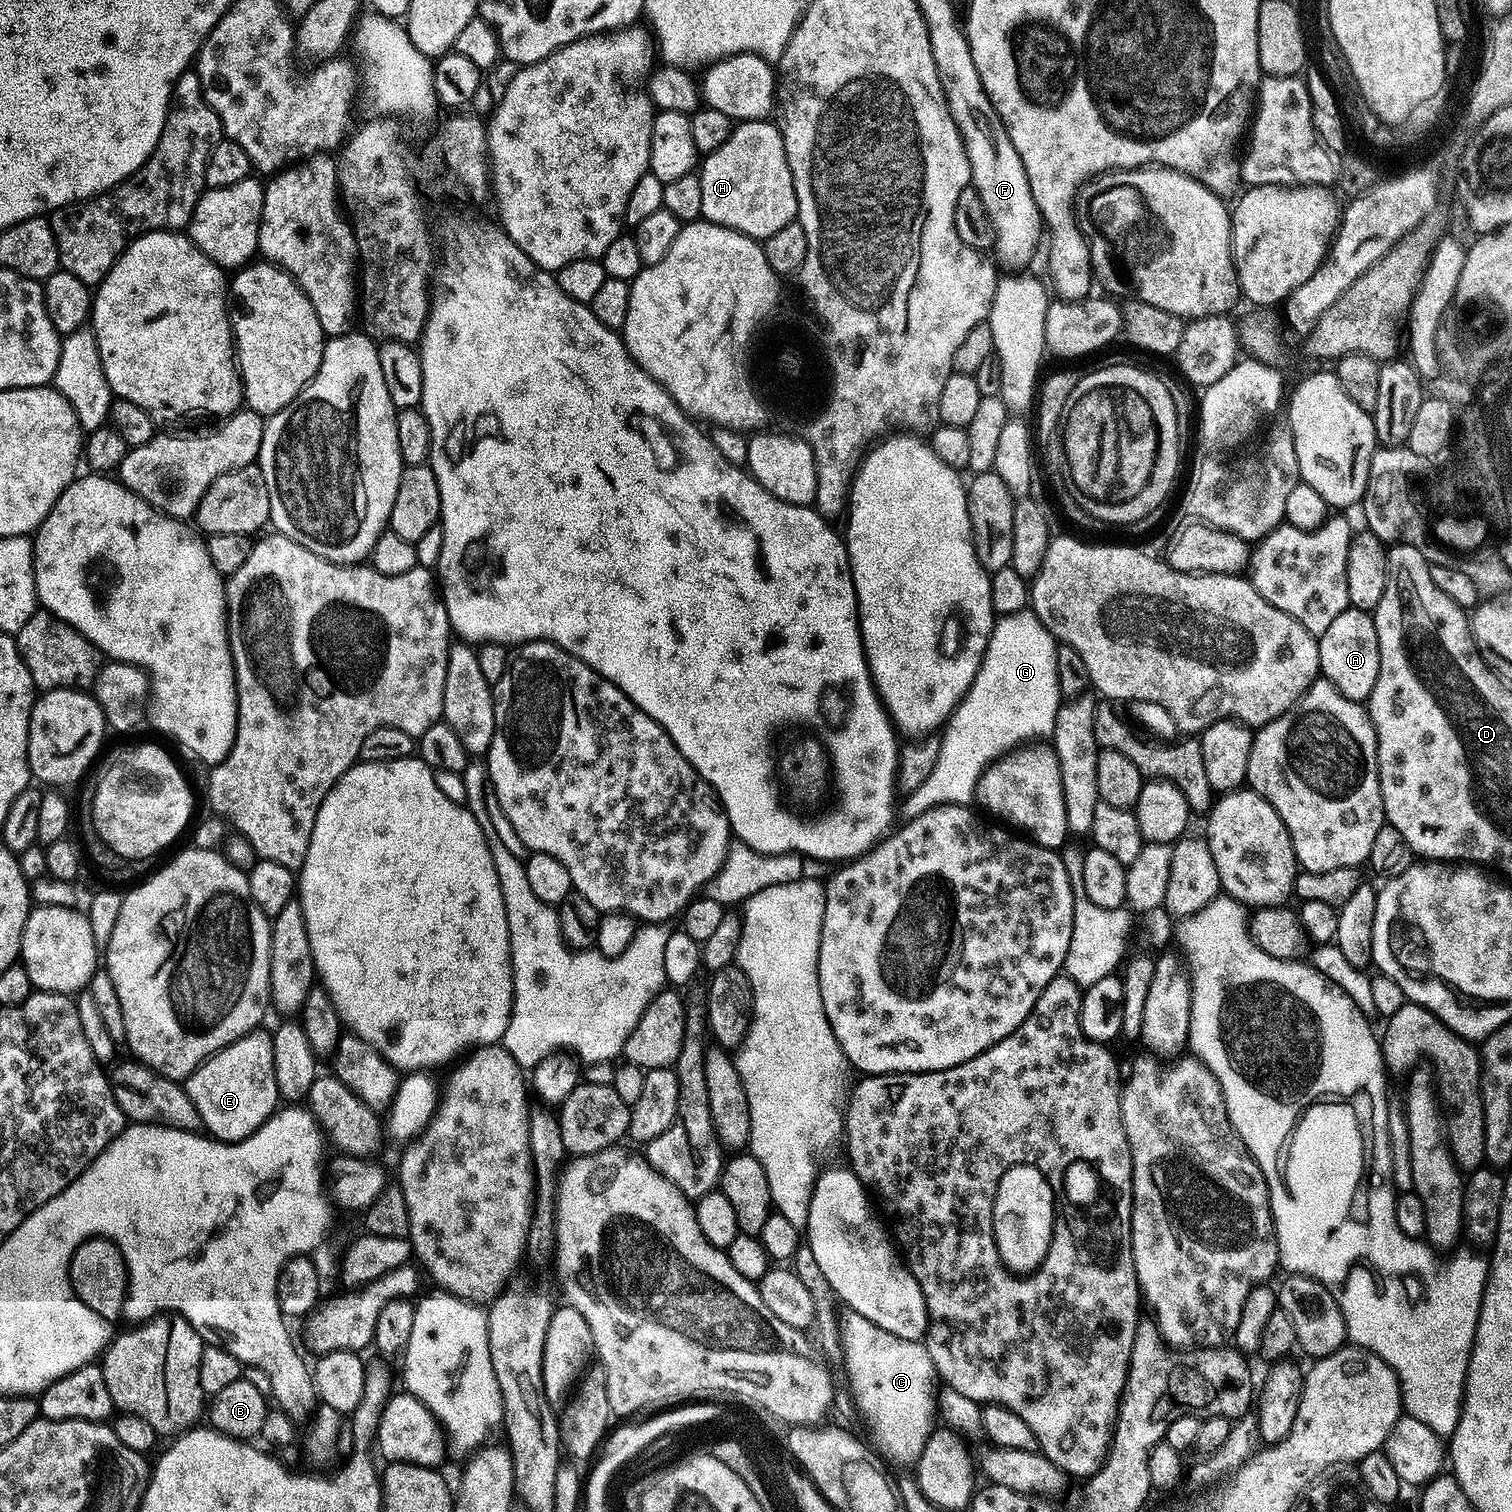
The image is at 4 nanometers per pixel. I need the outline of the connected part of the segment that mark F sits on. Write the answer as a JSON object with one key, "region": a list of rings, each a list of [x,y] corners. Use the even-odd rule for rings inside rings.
{"region":[[[994,132],[988,136],[960,137],[966,146],[966,156],[970,158],[971,187],[976,189],[978,198],[982,198],[982,206],[986,206],[986,214],[990,214],[990,222],[994,226],[995,259],[1001,265],[1004,263],[1008,270],[1027,269],[1024,267],[1036,252],[1040,230],[1042,234],[1042,221],[1034,194],[1030,194],[1030,178],[1026,178],[1018,150]]]}

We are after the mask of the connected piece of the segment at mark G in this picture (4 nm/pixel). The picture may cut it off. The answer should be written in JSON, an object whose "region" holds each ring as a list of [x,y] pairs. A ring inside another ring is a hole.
{"region":[[[1032,614],[1001,615],[996,621],[988,649],[984,655],[984,665],[976,676],[970,690],[964,693],[964,700],[954,709],[942,732],[940,754],[934,762],[932,773],[914,791],[907,793],[902,812],[905,817],[921,816],[926,810],[938,804],[971,805],[978,796],[978,785],[984,774],[1001,758],[1019,749],[1027,740],[1044,740],[1056,731],[1056,719],[1060,713],[1062,693],[1060,691],[1056,651],[1058,641],[1046,630],[1041,620]]]}

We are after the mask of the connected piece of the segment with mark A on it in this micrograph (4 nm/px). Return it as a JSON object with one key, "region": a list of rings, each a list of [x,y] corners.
{"region":[[[1349,606],[1346,611],[1334,618],[1330,630],[1319,637],[1320,671],[1346,698],[1357,702],[1367,701],[1378,682],[1380,670],[1380,650],[1375,619],[1369,613]]]}

